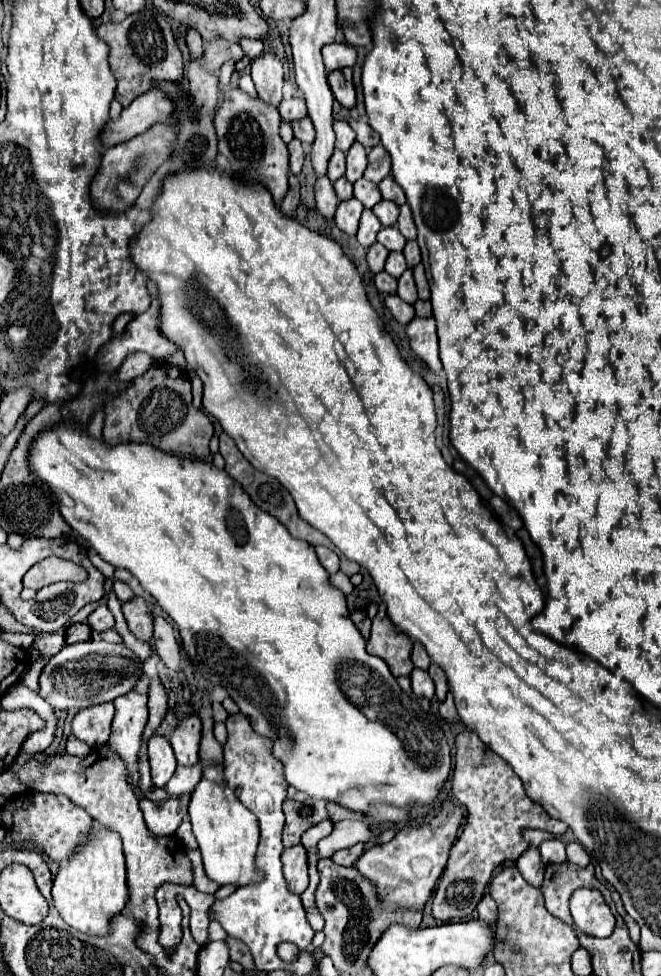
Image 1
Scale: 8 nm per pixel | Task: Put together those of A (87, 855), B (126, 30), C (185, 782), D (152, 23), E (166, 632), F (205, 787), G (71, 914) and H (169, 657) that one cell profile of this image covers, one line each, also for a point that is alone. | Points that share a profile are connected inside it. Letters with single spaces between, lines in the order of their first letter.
A G
B D
C
E H
F

